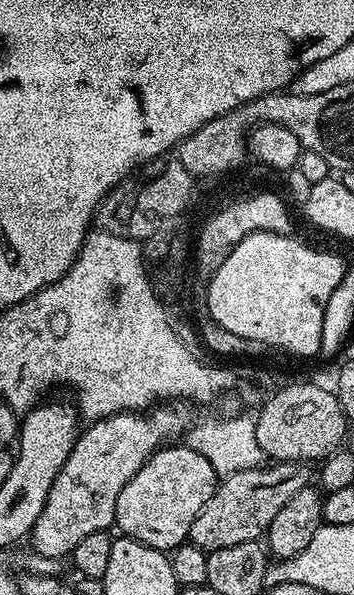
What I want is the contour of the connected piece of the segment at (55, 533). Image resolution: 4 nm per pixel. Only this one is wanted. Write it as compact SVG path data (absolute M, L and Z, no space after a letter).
M164 401L151 408L147 413L125 413L111 415L105 419L95 420L91 425L81 430L70 457L66 457L66 465L58 473L50 493L46 497L46 505L32 527L30 543L36 546L35 554L46 559L63 560L71 556L74 545L90 537L90 533L108 531L116 522L116 506L118 493L122 493L122 485L142 469L152 452L161 446L163 439L172 439L175 435L183 436L186 428L193 422L188 412L189 404L184 401Z

